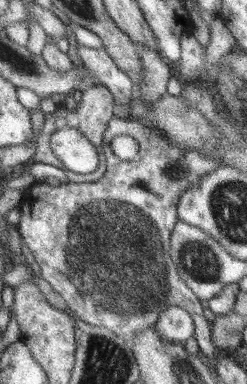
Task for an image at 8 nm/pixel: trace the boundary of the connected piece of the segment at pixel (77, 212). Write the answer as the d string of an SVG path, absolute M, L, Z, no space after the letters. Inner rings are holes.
M117 117L109 121L107 131L103 135L103 157L107 159L107 171L95 183L61 183L57 187L33 183L29 189L21 191L17 233L31 251L39 267L41 279L65 301L69 311L79 321L85 321L93 327L105 327L129 345L133 341L131 335L153 327L157 317L163 311L167 311L167 307L183 307L195 323L193 339L199 345L199 355L205 357L209 363L215 363L217 359L215 345L211 343L211 323L203 317L199 297L195 297L187 283L179 279L179 269L171 259L171 235L175 223L179 223L177 203L183 191L195 187L195 183L199 183L203 175L215 171L219 167L219 161L211 155L171 145L169 139L157 127ZM115 135L127 135L137 139L137 161L121 161L111 153L109 141Z

